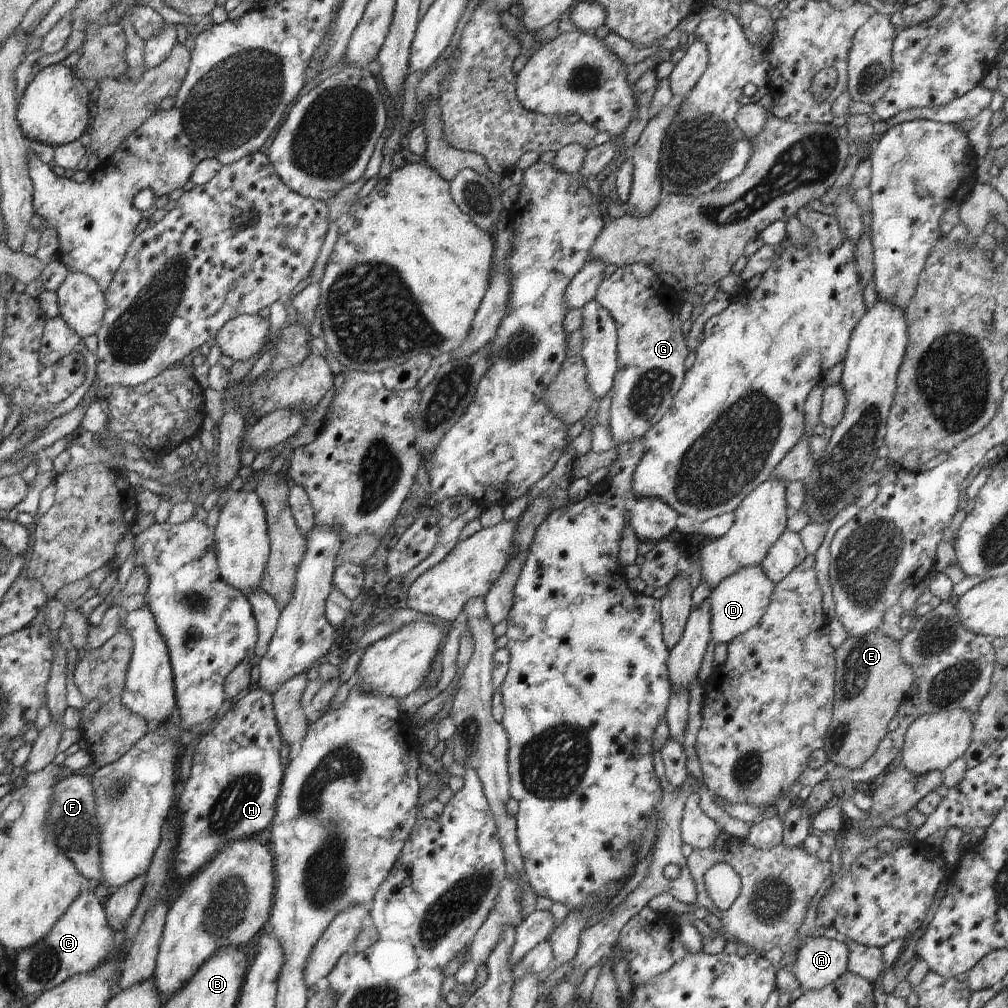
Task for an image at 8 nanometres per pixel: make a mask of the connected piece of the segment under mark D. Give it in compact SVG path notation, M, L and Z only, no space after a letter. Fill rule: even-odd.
M761 565L741 567L728 578L722 579L722 582L719 582L719 585L711 592L711 619L709 622L711 640L714 640L716 645L728 644L737 636L756 626L770 604L774 587L775 582L768 578L768 575L761 569Z

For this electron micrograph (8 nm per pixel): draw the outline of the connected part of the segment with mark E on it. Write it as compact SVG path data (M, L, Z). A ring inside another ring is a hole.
M880 630L861 637L848 636L835 650L835 664L833 719L823 749L835 765L860 768L889 733L888 723L896 716L902 700L906 700L915 676L900 656L899 642Z

